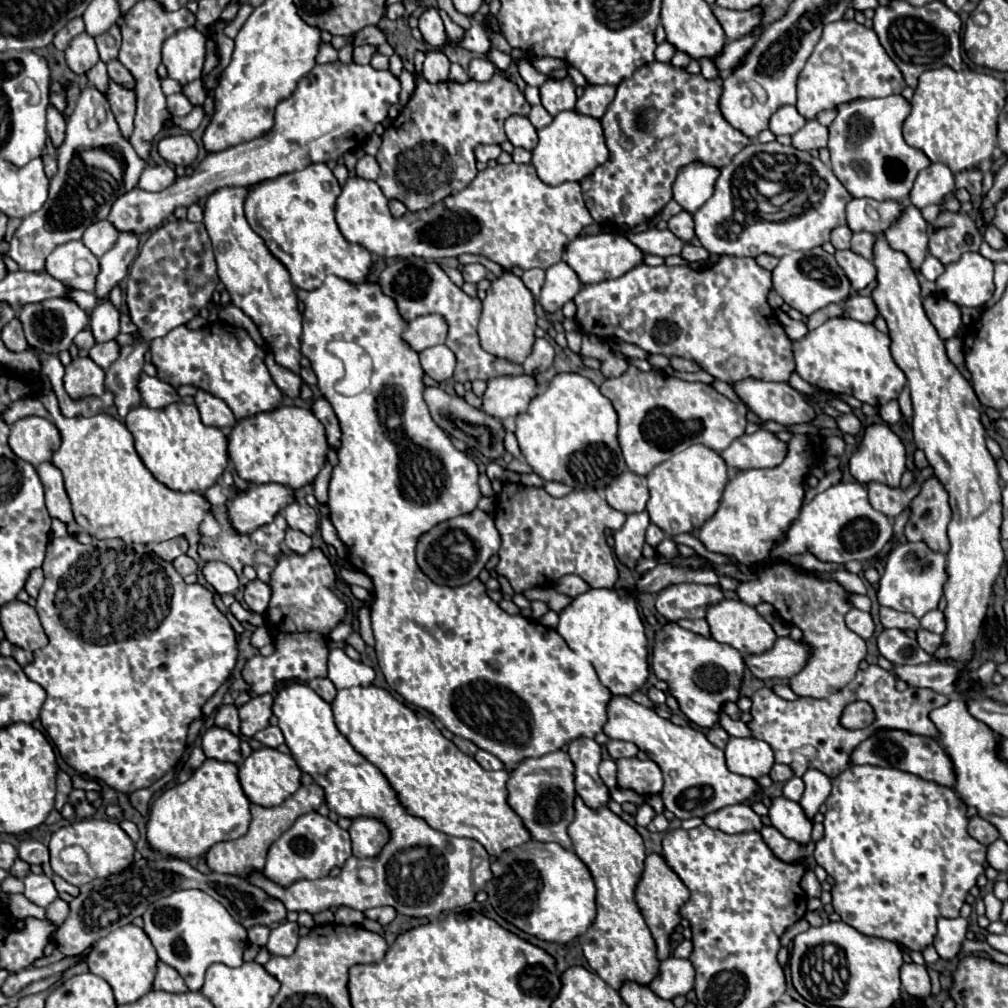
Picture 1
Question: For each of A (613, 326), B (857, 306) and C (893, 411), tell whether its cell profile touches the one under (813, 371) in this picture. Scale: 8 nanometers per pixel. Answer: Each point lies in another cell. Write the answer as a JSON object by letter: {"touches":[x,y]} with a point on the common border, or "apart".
{"A":{"touches":[792,355]},"B":{"touches":[858,320]},"C":{"touches":[887,401]}}

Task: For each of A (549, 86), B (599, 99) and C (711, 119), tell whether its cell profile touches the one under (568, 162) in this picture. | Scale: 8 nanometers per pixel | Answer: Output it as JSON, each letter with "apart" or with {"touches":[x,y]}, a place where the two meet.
{"A":{"touches":[563,110]},"B":{"touches":[586,114]},"C":{"touches":[607,148]}}

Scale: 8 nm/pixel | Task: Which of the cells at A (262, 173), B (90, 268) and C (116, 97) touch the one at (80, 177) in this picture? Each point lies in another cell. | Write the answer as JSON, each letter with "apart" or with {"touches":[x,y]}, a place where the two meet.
{"A":{"touches":[117,198]},"B":{"touches":[55,247]},"C":{"touches":[114,119]}}

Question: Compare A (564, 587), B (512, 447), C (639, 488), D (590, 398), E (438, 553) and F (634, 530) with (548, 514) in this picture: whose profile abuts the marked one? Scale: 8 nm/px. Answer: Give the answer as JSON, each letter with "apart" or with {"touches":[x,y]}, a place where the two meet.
{"A":{"touches":[573,574]},"B":"apart","C":{"touches":[612,506]},"D":{"touches":[588,489]},"E":{"touches":[499,536]},"F":{"touches":[621,525]}}

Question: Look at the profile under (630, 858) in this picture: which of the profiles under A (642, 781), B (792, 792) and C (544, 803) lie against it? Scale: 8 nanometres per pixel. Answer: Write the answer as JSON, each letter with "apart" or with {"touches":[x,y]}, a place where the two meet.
{"A":"apart","B":"apart","C":{"touches":[571,823]}}

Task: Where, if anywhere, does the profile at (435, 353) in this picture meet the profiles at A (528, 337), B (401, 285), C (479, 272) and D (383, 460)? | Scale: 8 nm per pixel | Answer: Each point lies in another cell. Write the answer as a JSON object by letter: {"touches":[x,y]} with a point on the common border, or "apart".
{"A":"apart","B":{"touches":[455,358]},"C":"apart","D":{"touches":[420,364]}}

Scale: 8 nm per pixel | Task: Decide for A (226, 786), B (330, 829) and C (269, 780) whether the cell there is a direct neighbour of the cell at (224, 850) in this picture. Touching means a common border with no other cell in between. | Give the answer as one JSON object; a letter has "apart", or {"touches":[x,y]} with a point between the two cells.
{"A":{"touches":[234,838]},"B":{"touches":[284,832]},"C":{"touches":[280,802]}}

